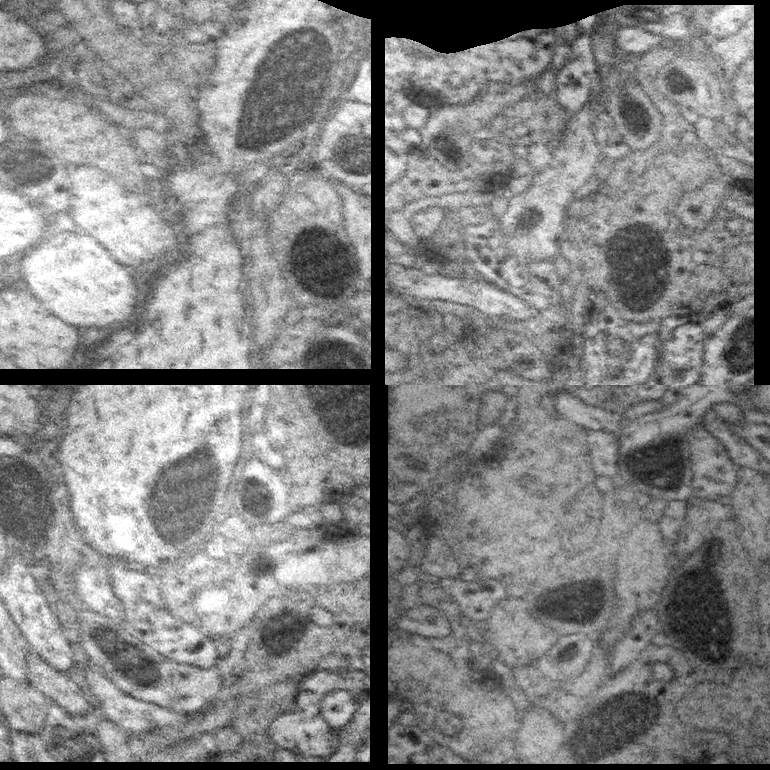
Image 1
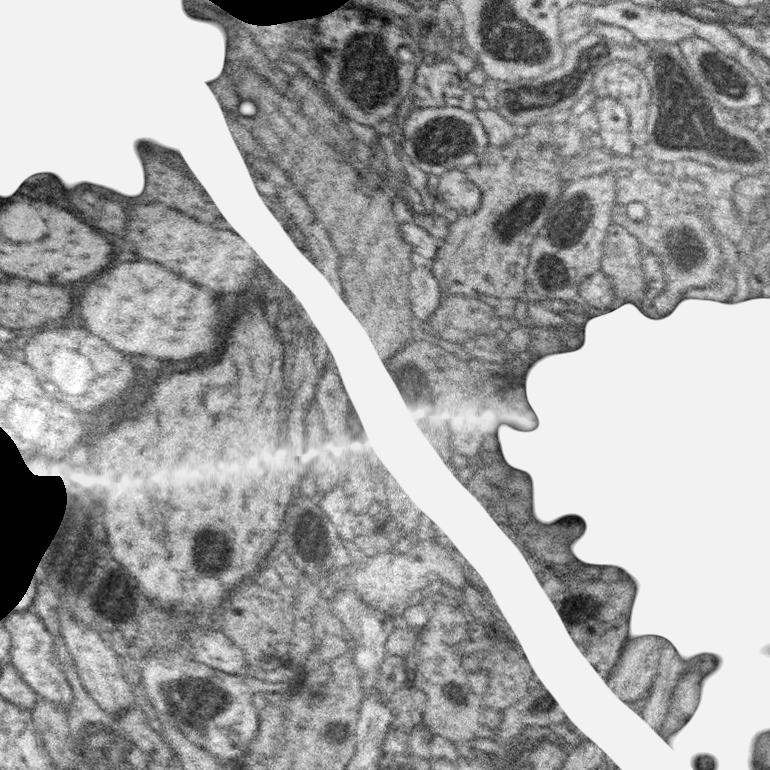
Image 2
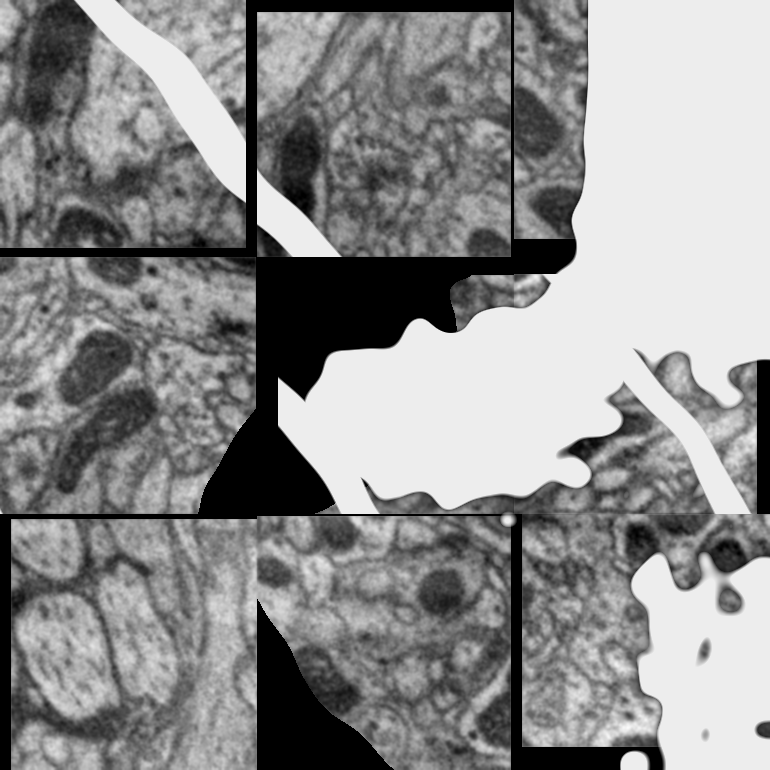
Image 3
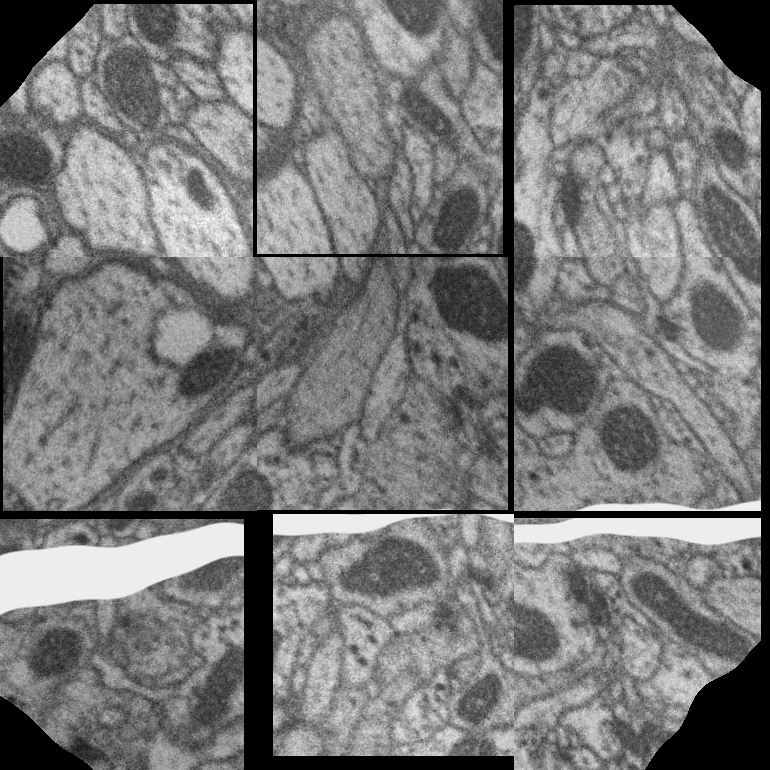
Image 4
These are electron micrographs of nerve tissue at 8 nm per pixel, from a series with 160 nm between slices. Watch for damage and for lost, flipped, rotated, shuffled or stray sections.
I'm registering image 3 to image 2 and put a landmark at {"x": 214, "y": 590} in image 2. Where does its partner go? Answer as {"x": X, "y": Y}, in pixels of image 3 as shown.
{"x": 157, "y": 128}

